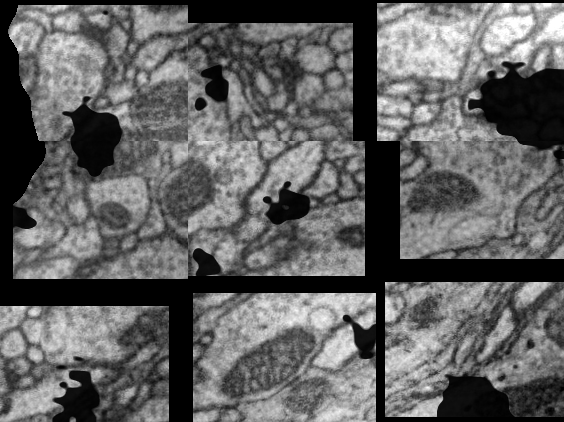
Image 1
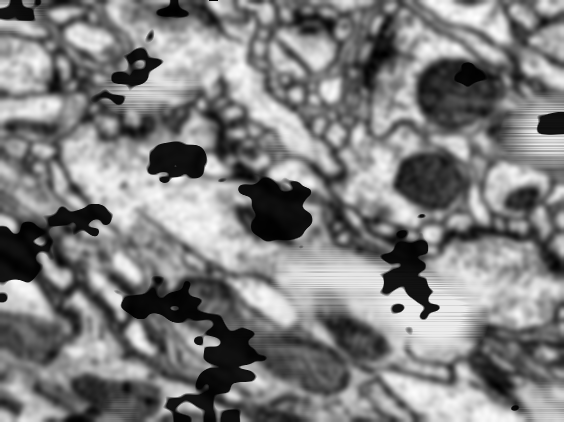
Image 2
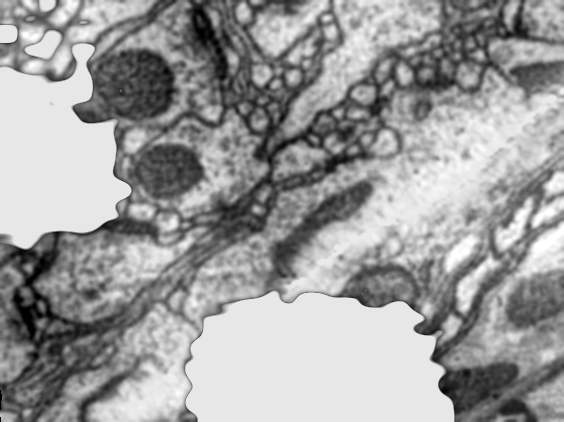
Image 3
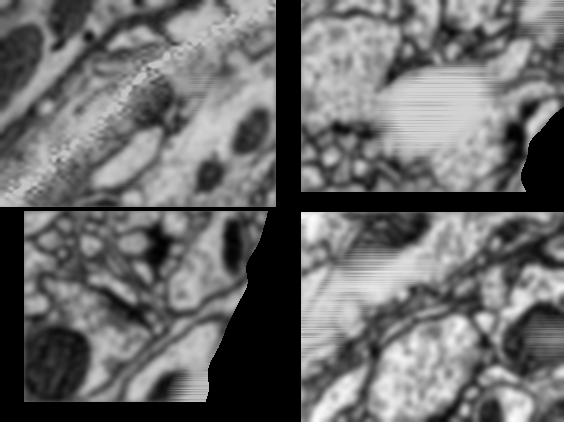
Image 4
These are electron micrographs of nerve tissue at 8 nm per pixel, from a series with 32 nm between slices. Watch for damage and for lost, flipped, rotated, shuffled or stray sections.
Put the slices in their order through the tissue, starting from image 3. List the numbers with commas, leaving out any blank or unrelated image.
3, 2, 4, 1

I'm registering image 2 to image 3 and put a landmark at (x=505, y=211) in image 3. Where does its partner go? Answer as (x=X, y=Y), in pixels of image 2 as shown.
(x=63, y=252)

